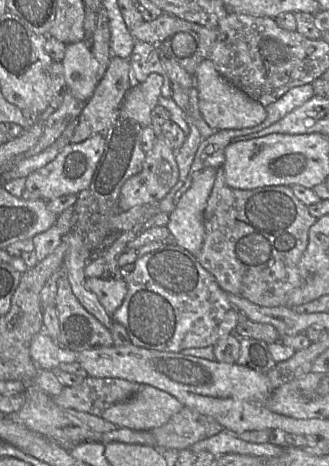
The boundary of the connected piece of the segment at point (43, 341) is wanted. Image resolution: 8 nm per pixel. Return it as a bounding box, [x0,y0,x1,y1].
[30,331,77,369]

